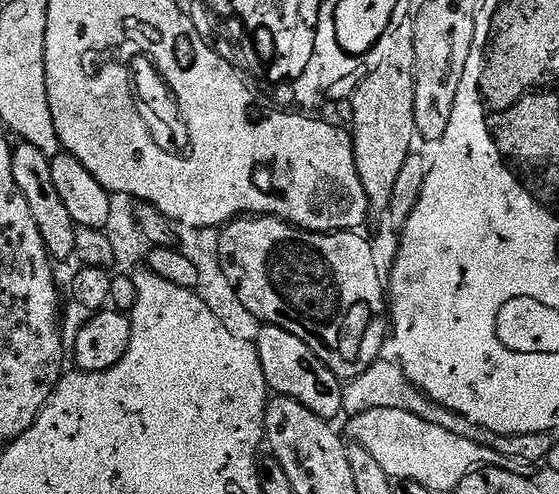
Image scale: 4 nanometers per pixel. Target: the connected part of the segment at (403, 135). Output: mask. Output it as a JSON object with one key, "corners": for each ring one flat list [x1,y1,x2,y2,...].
{"corners":[[397,21,388,23,385,38,382,41,383,66,378,72,365,76,357,84,358,92,354,95,354,156,364,193,375,212,385,212,392,201,392,189,396,179,404,169,404,163,412,153,416,132,414,113,414,66,416,51,413,49,412,26]]}

